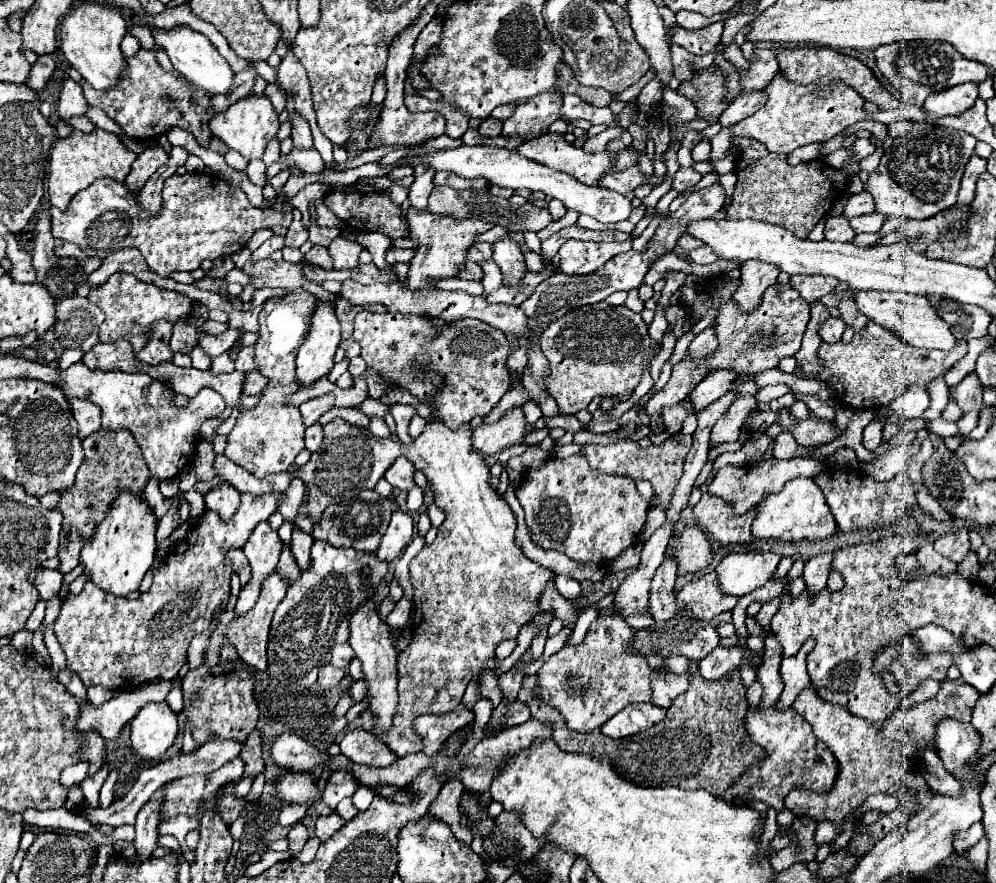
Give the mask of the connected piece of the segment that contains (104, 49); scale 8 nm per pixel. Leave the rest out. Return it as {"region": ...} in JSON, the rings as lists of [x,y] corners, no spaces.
{"region":[[[83,1],[75,5],[61,21],[61,51],[69,65],[73,65],[83,79],[97,91],[111,89],[117,85],[119,73],[123,71],[125,57],[119,49],[121,39],[127,35],[127,23],[119,7]]]}

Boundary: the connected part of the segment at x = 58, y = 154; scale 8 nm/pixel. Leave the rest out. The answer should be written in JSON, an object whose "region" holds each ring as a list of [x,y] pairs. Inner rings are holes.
{"region":[[[93,129],[91,133],[73,131],[65,139],[57,139],[51,149],[49,159],[49,177],[47,177],[47,193],[49,201],[57,209],[67,209],[69,201],[81,189],[87,189],[99,177],[111,177],[123,181],[119,177],[127,177],[127,169],[131,169],[131,161],[135,161],[135,153],[123,147],[115,133],[107,133],[103,129]]]}

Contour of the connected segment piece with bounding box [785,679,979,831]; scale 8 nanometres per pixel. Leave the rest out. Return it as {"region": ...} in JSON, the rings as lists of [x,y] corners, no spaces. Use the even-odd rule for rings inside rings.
{"region":[[[945,679],[938,693],[937,697],[919,703],[909,711],[895,709],[889,719],[873,723],[855,717],[839,705],[823,701],[813,687],[805,689],[793,703],[793,709],[809,721],[809,725],[813,727],[813,735],[831,749],[831,753],[839,761],[839,777],[829,793],[807,793],[805,789],[791,791],[785,799],[785,807],[797,817],[811,817],[817,823],[831,821],[837,825],[839,831],[843,831],[843,821],[853,815],[855,807],[861,807],[869,795],[895,795],[901,787],[901,777],[909,767],[909,757],[917,755],[917,749],[923,749],[927,743],[933,743],[935,725],[943,717],[971,721],[973,707],[979,699],[979,691],[967,685],[963,679]]]}

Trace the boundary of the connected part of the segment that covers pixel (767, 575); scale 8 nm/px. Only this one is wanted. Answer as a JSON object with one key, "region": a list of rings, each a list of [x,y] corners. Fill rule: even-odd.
{"region":[[[749,551],[729,553],[715,569],[723,593],[743,597],[763,587],[773,575],[781,561],[781,555],[771,551]]]}

